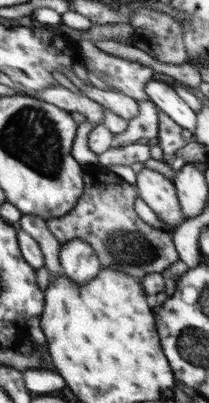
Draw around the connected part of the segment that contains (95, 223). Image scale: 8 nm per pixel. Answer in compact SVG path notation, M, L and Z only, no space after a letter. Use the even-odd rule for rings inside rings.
M85 168L84 195L76 200L76 207L68 214L49 219L49 231L57 237L59 245L79 239L93 249L99 257L100 268L119 268L127 276L143 278L153 272L162 272L179 259L172 238L161 229L155 229L133 212L133 202L121 194L121 186L109 182L109 174L97 168ZM107 176L107 182L103 178Z

